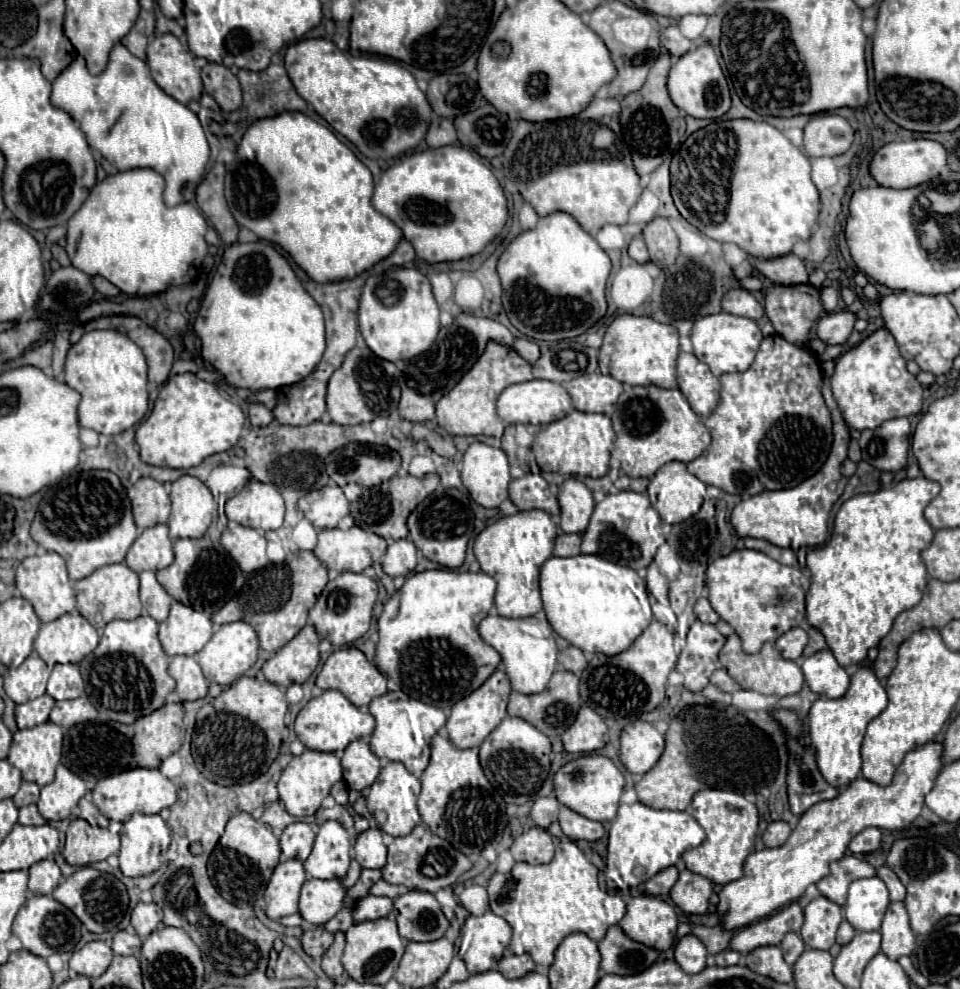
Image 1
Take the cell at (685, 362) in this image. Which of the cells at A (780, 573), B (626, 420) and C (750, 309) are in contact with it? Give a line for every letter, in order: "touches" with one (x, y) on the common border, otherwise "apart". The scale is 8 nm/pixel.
A: apart
B: touches (694, 411)
C: apart

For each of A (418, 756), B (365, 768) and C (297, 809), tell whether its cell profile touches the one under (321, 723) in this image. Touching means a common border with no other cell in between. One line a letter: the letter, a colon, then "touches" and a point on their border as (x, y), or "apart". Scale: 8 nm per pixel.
A: touches (374, 720)
B: touches (352, 741)
C: touches (322, 751)

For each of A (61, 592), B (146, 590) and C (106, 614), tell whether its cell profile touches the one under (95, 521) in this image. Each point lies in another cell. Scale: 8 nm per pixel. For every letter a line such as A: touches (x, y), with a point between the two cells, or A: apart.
A: touches (65, 563)
B: apart
C: touches (96, 569)

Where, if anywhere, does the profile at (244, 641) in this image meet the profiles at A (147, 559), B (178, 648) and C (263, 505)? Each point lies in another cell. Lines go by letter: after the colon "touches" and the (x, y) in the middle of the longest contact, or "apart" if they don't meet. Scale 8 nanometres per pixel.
A: apart
B: touches (204, 645)
C: apart

